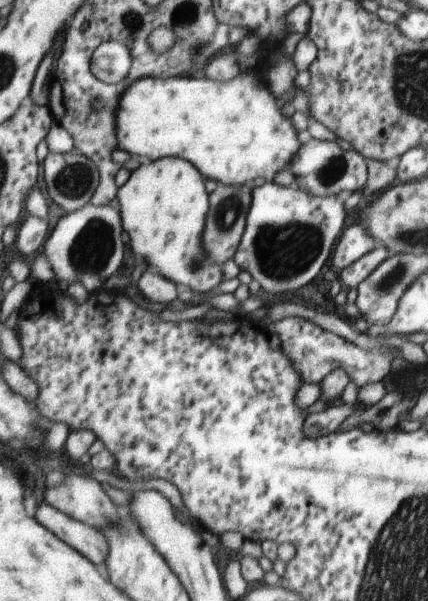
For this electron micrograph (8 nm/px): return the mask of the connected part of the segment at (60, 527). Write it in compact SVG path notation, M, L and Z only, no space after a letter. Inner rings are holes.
M43 504L37 510L37 518L45 528L51 528L51 532L55 532L63 542L71 544L73 548L77 548L79 552L83 552L83 556L87 556L87 560L91 560L91 564L103 564L108 555L107 538L98 530L89 528L87 524L81 524L73 518L69 518L67 514L59 512L57 508Z

